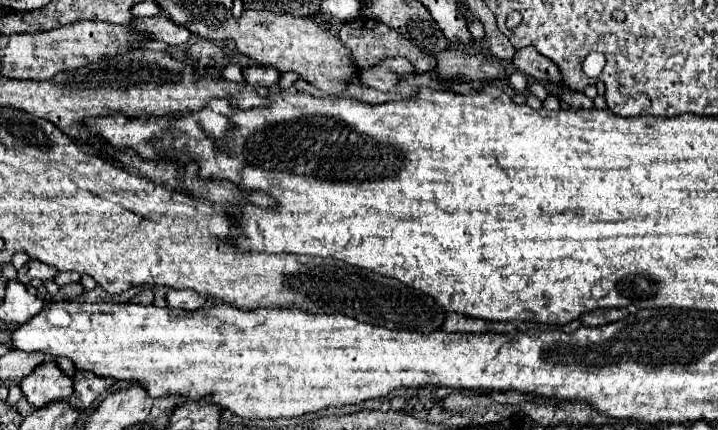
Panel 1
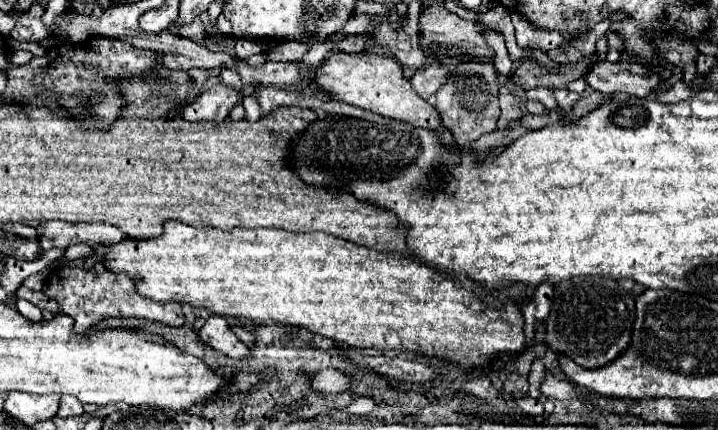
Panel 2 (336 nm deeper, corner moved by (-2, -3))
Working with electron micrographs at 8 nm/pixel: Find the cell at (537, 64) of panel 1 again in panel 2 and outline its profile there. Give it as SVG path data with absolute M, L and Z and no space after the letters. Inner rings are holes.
M625 60L611 64L611 62L597 62L589 66L585 74L585 82L601 94L625 92L631 96L645 98L659 82L655 72L647 72L641 64L629 64Z

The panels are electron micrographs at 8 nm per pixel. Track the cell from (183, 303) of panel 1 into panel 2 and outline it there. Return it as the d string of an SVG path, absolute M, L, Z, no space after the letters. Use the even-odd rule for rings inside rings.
M209 316L199 330L199 336L205 344L219 350L221 354L227 354L233 358L249 356L249 348L235 336L235 332L231 330L231 326L223 316Z

